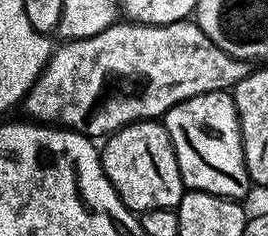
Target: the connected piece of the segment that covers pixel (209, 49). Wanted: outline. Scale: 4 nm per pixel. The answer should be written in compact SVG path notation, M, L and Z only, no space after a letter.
M114 21L110 27L103 29L103 33L95 33L95 37L70 39L62 42L54 50L53 54L50 55L47 65L43 69L43 73L35 81L35 85L31 85L31 89L25 95L23 108L25 107L26 113L29 114L26 116L30 120L46 125L67 127L71 131L79 132L80 135L88 135L90 137L101 135L100 137L108 137L121 127L126 127L128 123L140 123L142 119L160 120L176 103L182 103L191 97L199 97L203 93L215 93L216 91L232 92L233 88L239 85L239 81L243 81L249 76L250 70L250 60L236 59L231 53L219 49L219 45L215 45L215 41L211 41L211 37L207 37L207 33L203 33L203 29L195 21L164 23L163 25L134 23L132 21Z

